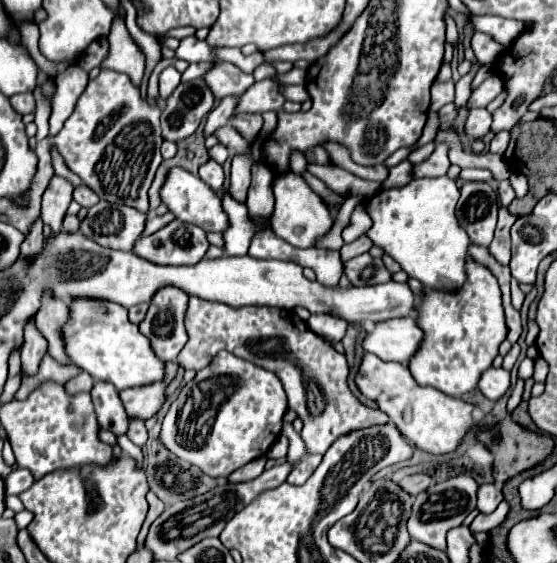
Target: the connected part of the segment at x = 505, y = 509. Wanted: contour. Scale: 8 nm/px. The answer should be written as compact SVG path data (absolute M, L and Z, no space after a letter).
M502 500L492 514L479 513L471 523L470 528L475 532L490 532L492 528L498 528L506 520L508 512L510 512L510 504L506 500Z

